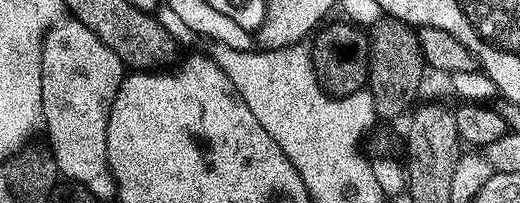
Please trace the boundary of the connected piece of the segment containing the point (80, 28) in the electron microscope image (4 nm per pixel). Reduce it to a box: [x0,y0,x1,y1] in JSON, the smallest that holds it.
[41,16,125,187]

